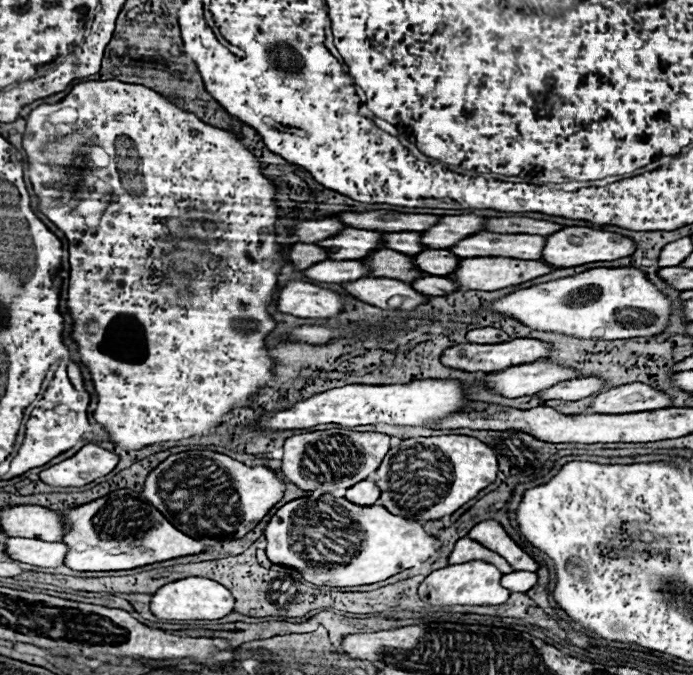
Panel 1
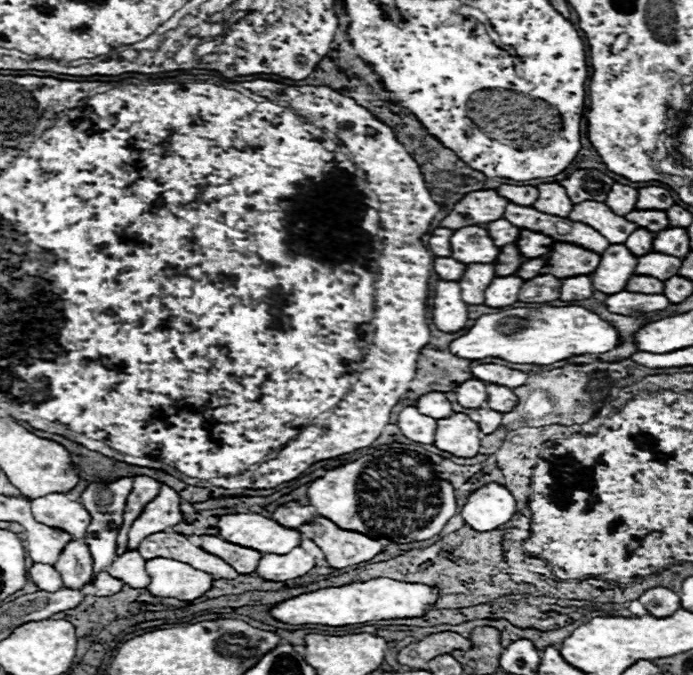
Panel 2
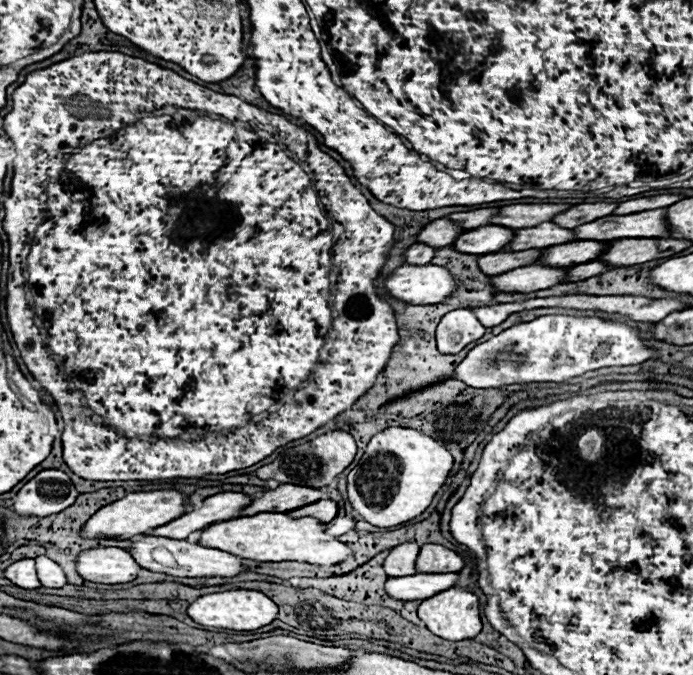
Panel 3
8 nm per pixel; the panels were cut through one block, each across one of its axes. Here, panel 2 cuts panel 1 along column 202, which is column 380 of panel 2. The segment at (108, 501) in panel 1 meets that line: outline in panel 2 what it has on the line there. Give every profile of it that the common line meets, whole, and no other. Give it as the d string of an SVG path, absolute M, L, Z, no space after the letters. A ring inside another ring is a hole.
M314 516L314 520L306 522L300 532L304 532L312 542L316 542L332 568L346 568L366 562L380 554L384 548L378 540L368 538L360 532L342 530L324 516Z

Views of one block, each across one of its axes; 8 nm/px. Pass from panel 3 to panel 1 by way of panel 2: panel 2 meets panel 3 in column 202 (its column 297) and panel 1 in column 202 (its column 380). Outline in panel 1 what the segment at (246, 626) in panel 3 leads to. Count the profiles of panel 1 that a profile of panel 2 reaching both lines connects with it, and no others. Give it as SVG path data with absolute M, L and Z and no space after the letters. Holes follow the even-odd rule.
M182 578L164 584L152 594L150 612L164 620L218 620L234 610L234 598L230 590L208 578Z

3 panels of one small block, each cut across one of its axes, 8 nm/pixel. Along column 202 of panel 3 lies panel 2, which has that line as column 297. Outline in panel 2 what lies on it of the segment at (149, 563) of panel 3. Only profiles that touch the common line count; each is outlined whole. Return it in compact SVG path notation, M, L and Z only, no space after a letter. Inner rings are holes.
M298 546L298 548L294 548L292 552L288 552L284 556L278 556L278 554L262 554L256 572L264 580L284 582L284 580L292 580L292 578L304 576L306 572L310 572L314 568L314 564L316 564L314 556L306 554Z

